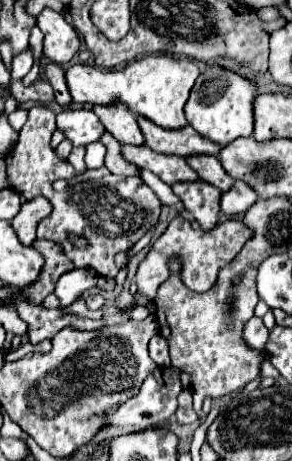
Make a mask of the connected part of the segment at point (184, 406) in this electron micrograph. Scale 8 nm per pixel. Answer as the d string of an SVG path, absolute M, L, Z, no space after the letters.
M183 390L181 396L179 396L179 410L177 410L175 418L177 418L179 424L193 424L193 422L197 422L197 414L195 414L195 410L191 406L191 394L187 390Z

